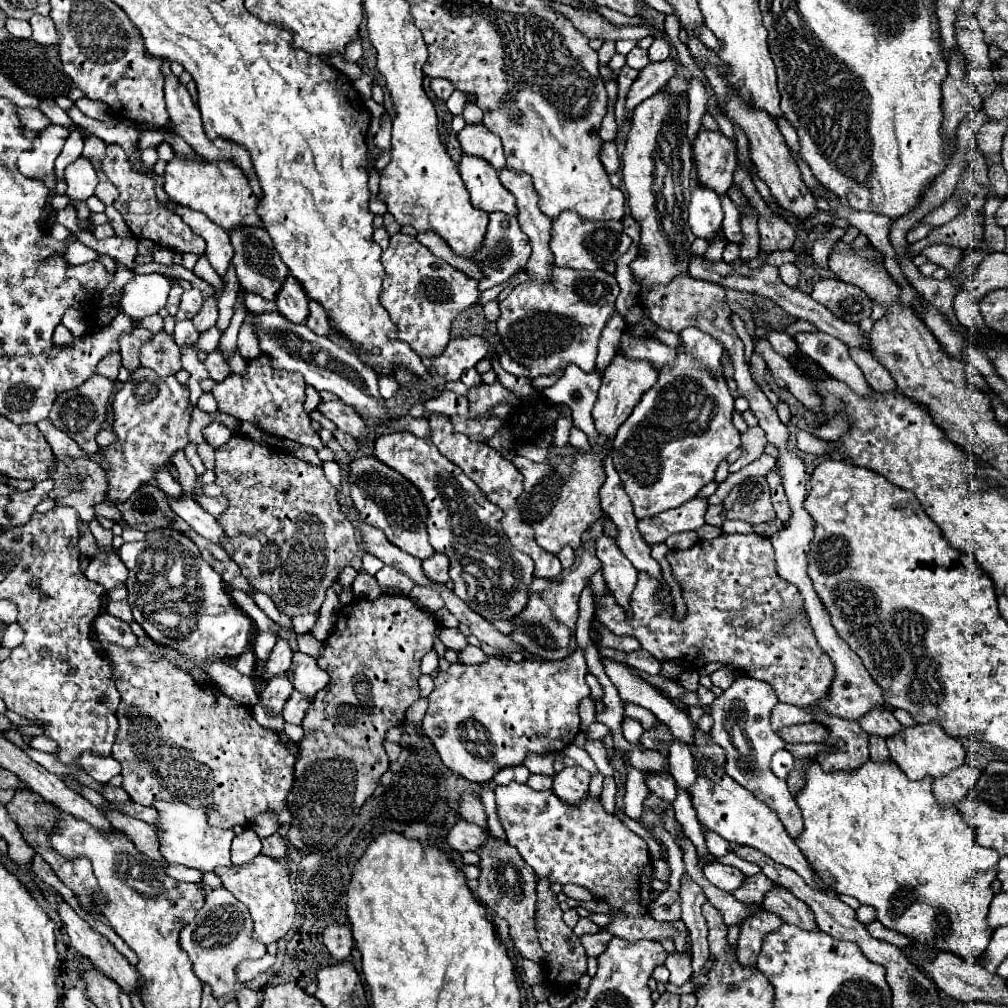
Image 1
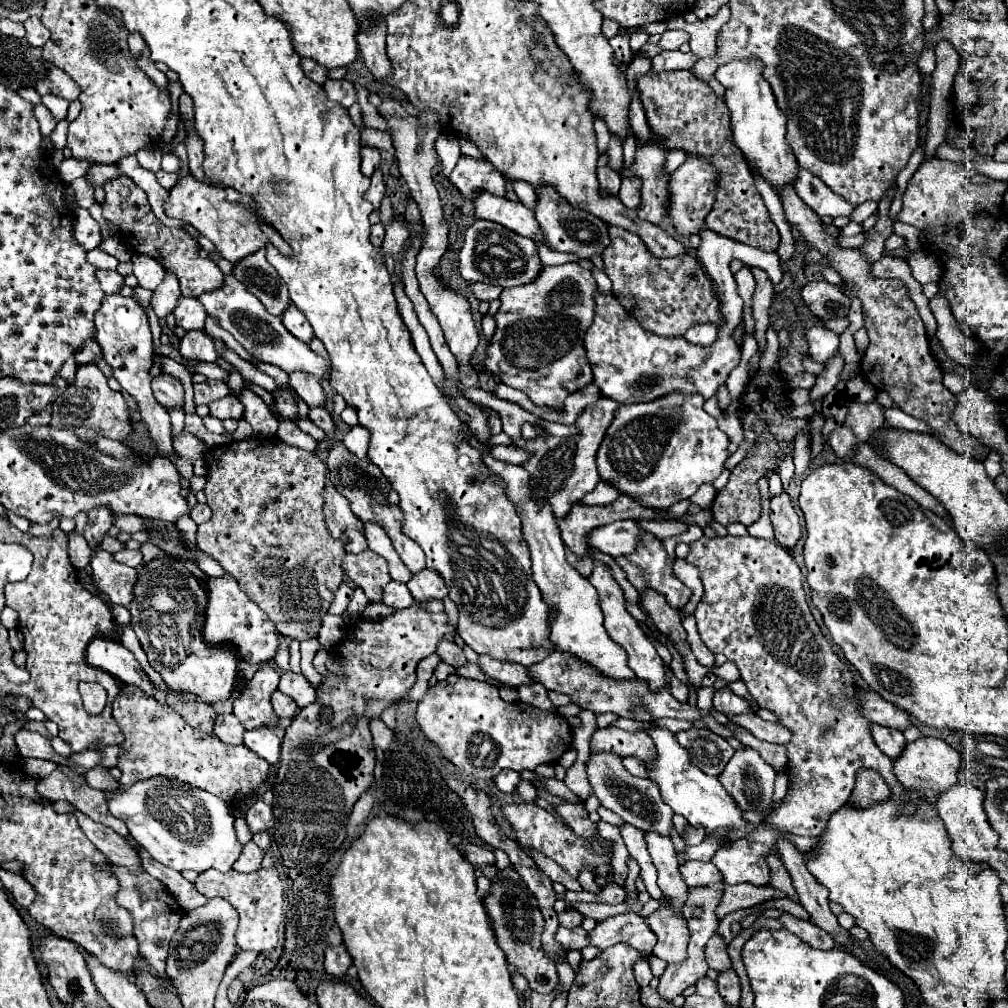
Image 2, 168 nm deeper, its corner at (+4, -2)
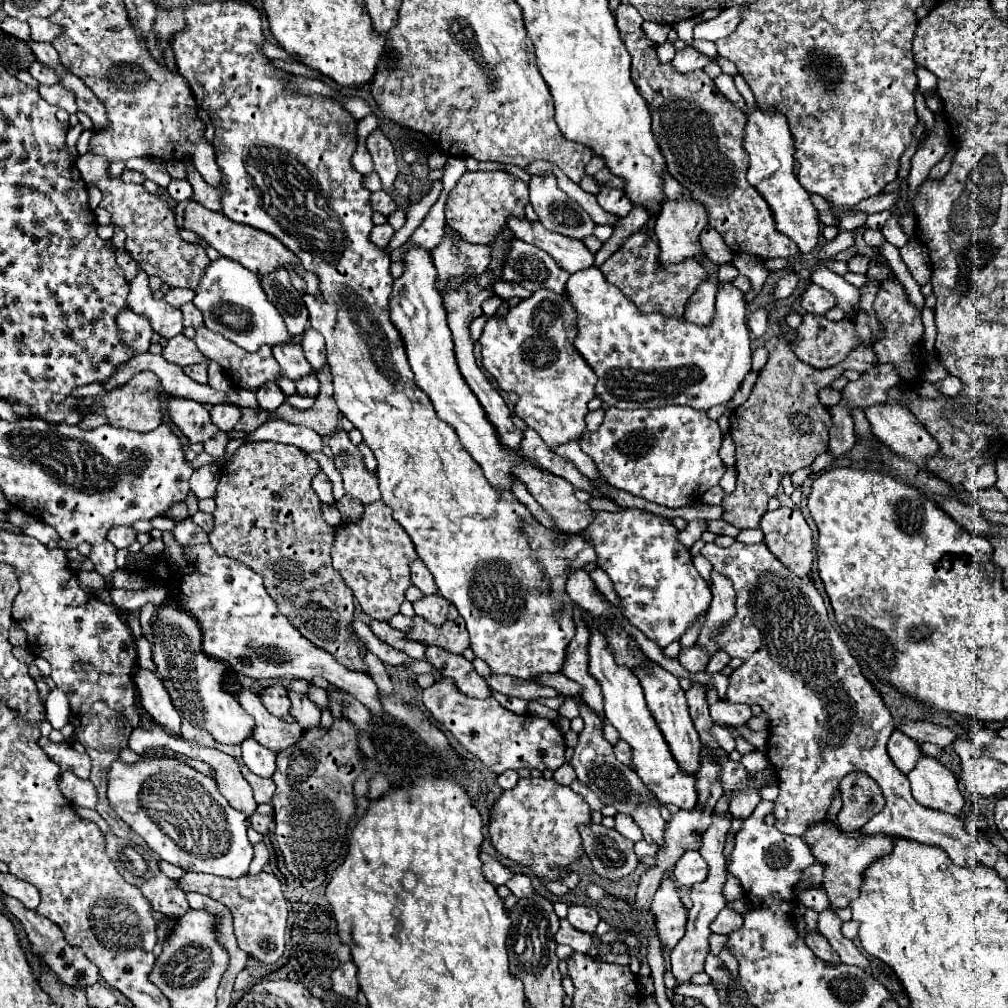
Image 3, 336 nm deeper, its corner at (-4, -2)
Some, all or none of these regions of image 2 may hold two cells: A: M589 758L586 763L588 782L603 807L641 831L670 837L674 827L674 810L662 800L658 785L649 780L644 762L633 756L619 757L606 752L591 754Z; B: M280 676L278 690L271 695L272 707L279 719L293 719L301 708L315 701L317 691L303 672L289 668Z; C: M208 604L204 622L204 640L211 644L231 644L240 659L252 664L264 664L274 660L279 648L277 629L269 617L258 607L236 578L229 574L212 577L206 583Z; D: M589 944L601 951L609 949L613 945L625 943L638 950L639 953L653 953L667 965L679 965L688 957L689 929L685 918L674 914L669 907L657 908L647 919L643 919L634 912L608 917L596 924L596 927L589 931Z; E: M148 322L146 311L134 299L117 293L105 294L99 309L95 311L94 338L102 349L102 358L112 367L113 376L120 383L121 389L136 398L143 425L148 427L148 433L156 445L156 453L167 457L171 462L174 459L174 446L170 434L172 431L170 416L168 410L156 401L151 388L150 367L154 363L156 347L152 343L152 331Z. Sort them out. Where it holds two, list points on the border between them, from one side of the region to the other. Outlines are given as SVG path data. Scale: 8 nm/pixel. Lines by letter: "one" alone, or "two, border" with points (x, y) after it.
A: two, border (623, 757), (621, 763), (630, 773), (648, 779)
B: two, border (278, 690), (287, 694), (300, 708)
C: one
D: two, border (645, 920), (656, 937), (656, 942), (652, 949), (653, 952)
E: one

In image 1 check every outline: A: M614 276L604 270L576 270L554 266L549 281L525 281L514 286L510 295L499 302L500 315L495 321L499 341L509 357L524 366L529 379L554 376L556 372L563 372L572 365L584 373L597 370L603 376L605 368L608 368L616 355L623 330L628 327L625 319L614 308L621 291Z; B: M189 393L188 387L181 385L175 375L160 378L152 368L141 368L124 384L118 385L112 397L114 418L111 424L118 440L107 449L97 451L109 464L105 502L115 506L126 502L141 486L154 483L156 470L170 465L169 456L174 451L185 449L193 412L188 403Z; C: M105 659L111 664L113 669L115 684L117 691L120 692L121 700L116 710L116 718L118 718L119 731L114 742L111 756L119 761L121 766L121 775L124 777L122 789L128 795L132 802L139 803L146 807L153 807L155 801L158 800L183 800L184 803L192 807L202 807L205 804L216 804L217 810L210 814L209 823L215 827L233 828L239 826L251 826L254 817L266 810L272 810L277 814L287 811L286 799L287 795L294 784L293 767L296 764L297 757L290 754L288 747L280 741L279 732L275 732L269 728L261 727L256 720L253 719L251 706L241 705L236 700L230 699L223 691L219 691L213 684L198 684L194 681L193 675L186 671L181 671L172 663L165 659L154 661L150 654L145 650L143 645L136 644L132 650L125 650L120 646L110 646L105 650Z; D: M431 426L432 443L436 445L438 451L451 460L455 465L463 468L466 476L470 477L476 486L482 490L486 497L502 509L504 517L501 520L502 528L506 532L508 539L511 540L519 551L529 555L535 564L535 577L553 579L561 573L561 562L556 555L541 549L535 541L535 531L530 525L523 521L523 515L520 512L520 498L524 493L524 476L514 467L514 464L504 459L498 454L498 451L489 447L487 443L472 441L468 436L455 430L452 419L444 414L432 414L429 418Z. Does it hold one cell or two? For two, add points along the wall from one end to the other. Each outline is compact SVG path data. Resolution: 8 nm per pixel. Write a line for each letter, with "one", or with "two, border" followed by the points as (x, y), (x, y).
A: two, border (615, 310), (605, 322), (600, 333), (597, 355), (594, 361), (595, 369)
B: one
C: one
D: one

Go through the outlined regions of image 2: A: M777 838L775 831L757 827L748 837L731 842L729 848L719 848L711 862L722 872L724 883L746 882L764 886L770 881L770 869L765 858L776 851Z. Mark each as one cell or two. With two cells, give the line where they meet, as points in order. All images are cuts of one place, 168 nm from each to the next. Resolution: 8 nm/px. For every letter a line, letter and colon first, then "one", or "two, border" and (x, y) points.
A: one

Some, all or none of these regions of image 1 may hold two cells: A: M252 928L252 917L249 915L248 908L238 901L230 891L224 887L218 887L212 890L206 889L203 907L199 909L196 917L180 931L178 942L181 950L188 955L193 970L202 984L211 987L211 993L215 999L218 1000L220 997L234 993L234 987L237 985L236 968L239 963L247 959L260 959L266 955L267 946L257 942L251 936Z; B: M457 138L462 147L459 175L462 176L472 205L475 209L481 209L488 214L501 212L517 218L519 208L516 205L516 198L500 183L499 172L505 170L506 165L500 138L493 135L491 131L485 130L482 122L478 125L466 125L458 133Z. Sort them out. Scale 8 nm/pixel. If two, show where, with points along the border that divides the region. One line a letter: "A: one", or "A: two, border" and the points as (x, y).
A: one
B: two, border (462, 154), (482, 158), (498, 172)

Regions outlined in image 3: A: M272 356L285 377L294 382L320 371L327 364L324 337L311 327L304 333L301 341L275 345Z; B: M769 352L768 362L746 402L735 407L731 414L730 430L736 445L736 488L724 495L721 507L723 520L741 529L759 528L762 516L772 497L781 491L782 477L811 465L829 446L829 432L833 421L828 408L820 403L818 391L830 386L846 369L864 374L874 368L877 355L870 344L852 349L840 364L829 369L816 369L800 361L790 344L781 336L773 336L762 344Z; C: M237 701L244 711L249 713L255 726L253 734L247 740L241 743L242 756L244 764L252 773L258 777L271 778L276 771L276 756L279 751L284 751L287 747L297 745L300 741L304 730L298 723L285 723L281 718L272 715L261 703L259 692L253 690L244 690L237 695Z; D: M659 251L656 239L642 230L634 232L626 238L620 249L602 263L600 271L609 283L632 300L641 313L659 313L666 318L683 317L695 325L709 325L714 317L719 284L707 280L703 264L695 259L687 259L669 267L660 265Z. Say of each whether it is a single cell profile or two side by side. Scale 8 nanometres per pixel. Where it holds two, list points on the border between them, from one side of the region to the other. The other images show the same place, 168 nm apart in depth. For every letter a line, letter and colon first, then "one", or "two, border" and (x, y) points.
A: two, border (300, 341), (303, 354), (315, 371)
B: one
C: two, border (251, 735), (259, 744), (270, 748), (276, 754)
D: two, border (707, 280), (703, 281), (689, 296), (684, 305), (683, 316)

